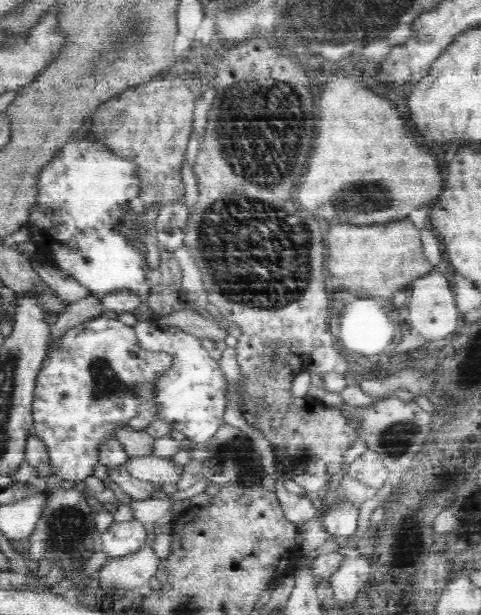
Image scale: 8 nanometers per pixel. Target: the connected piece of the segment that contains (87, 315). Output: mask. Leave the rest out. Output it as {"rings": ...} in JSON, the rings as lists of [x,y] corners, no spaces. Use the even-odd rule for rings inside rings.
{"rings":[[[88,296],[85,299],[69,303],[69,306],[61,314],[58,314],[55,324],[52,325],[51,343],[54,339],[62,337],[68,328],[75,324],[84,323],[86,320],[105,313],[109,314],[98,297]]]}

